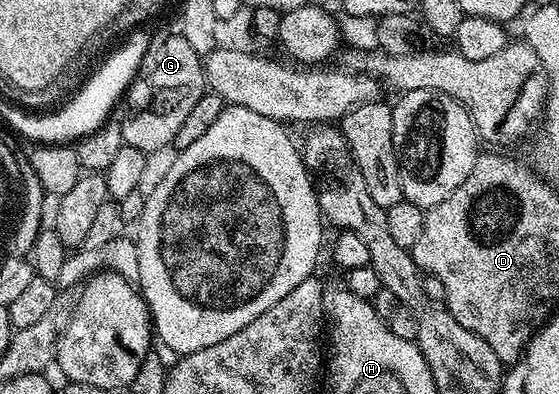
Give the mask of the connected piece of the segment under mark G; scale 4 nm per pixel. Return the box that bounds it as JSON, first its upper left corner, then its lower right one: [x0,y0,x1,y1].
[119,31,206,154]

